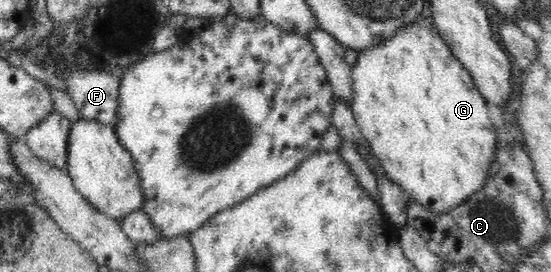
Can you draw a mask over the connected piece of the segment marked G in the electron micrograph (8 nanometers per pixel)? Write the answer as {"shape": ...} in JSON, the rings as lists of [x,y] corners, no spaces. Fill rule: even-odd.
{"shape":[[[416,22],[412,25],[405,25],[404,29],[398,30],[388,39],[379,41],[376,45],[368,46],[364,51],[359,51],[357,63],[352,66],[352,101],[350,102],[353,116],[355,117],[357,127],[361,129],[361,133],[365,135],[365,139],[369,141],[369,146],[373,155],[381,161],[383,169],[387,171],[386,175],[398,186],[404,190],[405,195],[419,206],[435,211],[435,213],[445,214],[453,207],[465,204],[469,198],[473,198],[481,188],[488,177],[491,162],[497,154],[497,138],[495,126],[492,126],[491,118],[485,108],[485,98],[479,92],[478,86],[474,83],[471,73],[459,62],[454,56],[449,45],[443,42],[443,37],[437,33],[435,29],[429,30],[429,26]]]}

